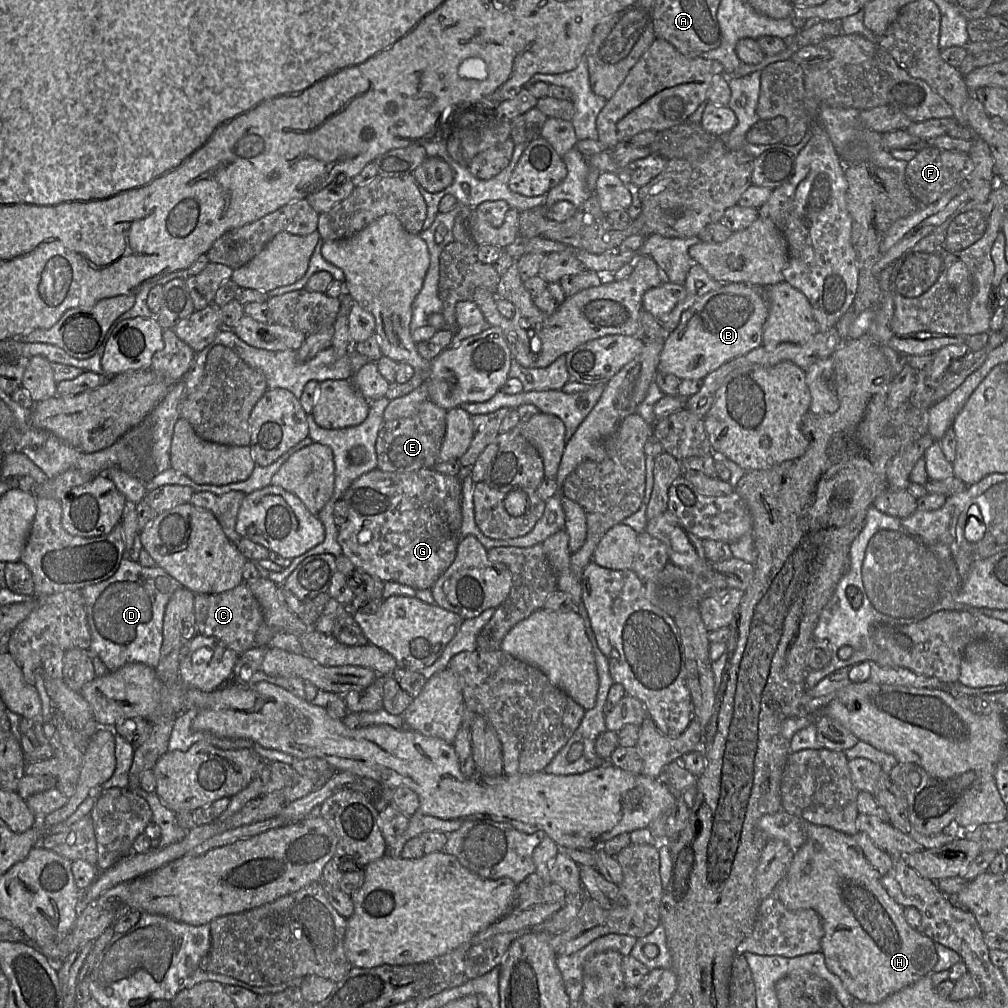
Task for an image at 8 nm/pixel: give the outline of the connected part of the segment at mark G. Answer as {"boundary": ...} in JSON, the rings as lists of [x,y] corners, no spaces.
{"boundary":[[[375,468],[354,480],[343,498],[348,504],[348,518],[339,527],[338,542],[343,554],[356,569],[362,569],[383,582],[396,582],[415,590],[431,589],[453,562],[461,539],[461,481],[433,468],[394,473]]]}

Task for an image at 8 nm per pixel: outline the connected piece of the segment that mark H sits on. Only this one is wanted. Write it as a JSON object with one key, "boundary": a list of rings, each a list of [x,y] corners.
{"boundary":[[[810,822],[804,823],[804,831],[806,841],[798,850],[795,851],[785,875],[775,887],[774,895],[781,901],[787,910],[798,911],[811,909],[818,914],[821,919],[823,929],[821,952],[824,956],[826,967],[839,977],[846,991],[852,996],[852,998],[868,1004],[877,1004],[893,993],[913,984],[923,976],[931,975],[933,973],[933,967],[938,961],[938,955],[934,945],[935,943],[931,938],[909,926],[904,916],[905,907],[896,903],[887,894],[881,884],[881,878],[887,874],[892,867],[891,856],[886,851],[875,845],[871,838],[862,831],[853,835],[848,835],[831,827],[819,826]]]}

